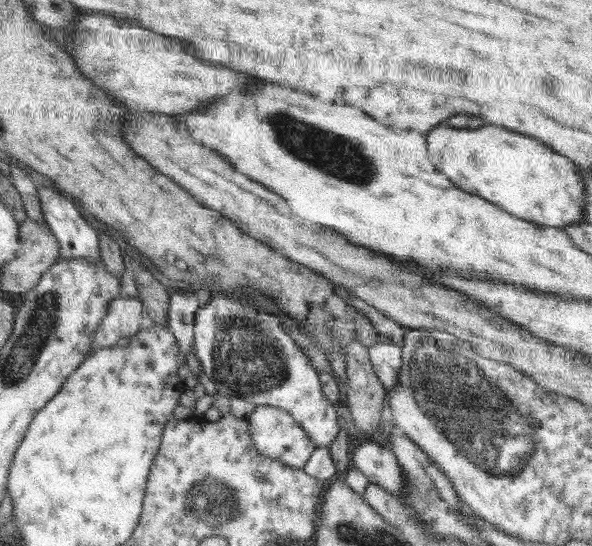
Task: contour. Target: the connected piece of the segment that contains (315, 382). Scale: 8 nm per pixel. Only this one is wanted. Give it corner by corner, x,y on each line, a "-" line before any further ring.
213,295
213,299
198,309
194,323
194,353
199,360
200,367
215,383
218,395
228,400
240,397
255,405
271,405
288,411
292,419
307,433
311,443
316,447
328,447
340,431
340,415
322,392
319,374
307,355
295,341
285,333
285,325
281,317
275,313
265,311
263,307
255,305
251,297
245,297
245,303
225,297

